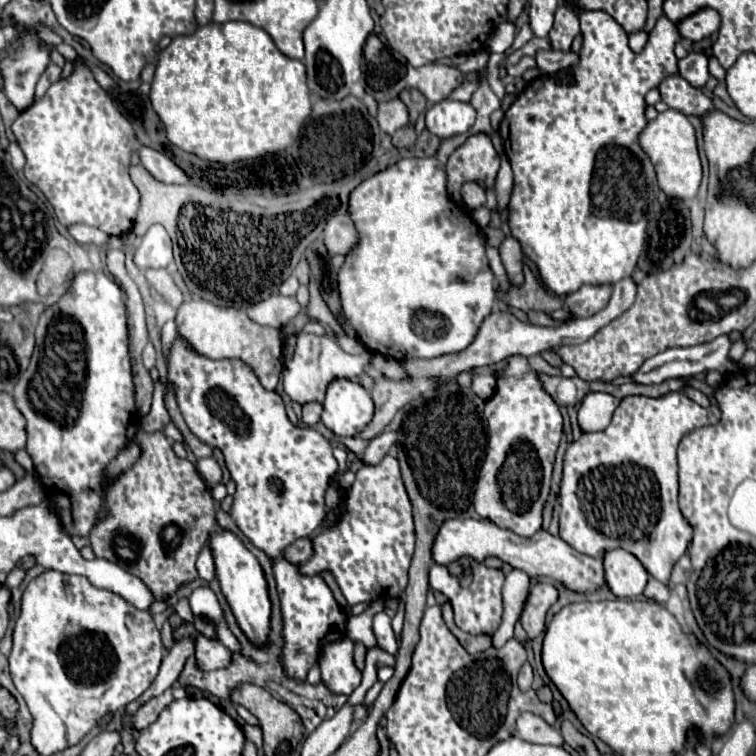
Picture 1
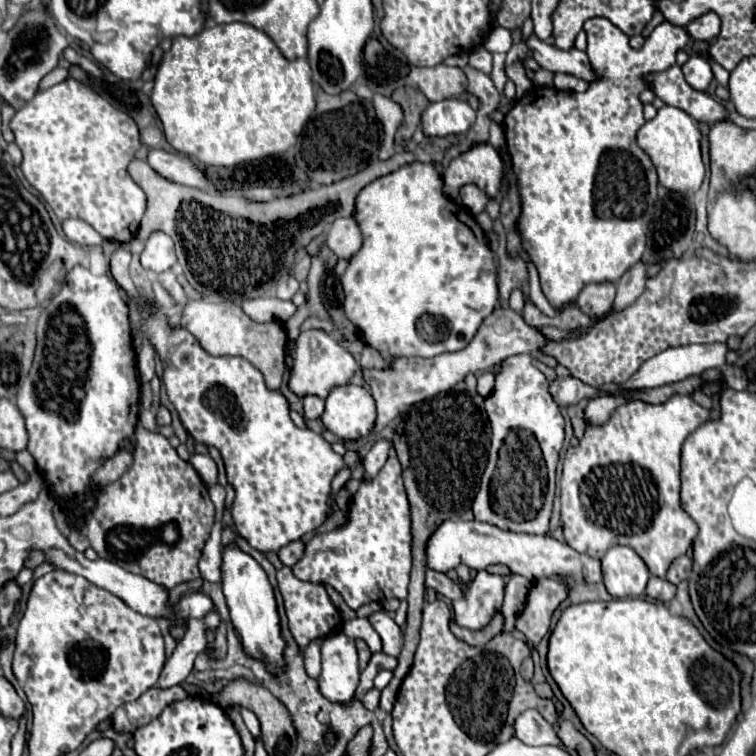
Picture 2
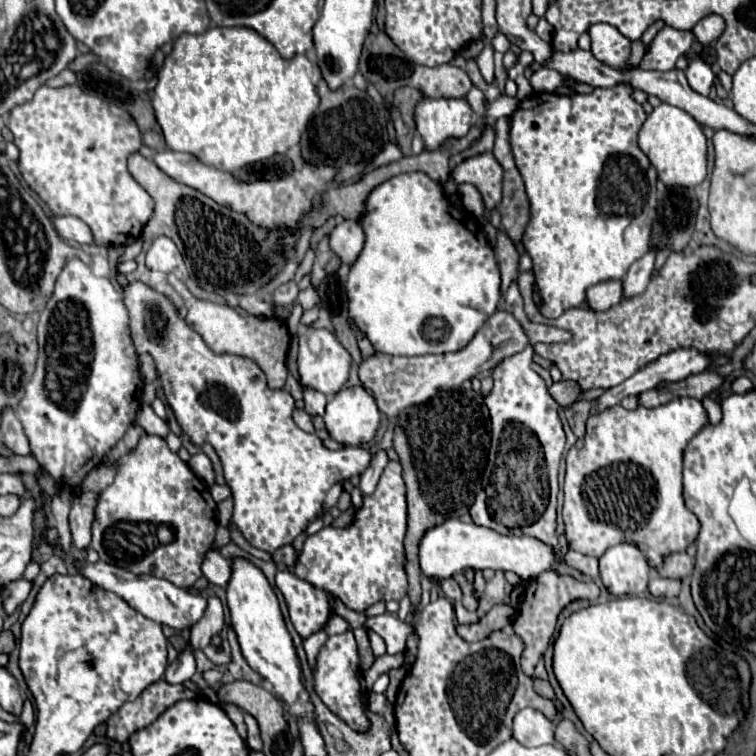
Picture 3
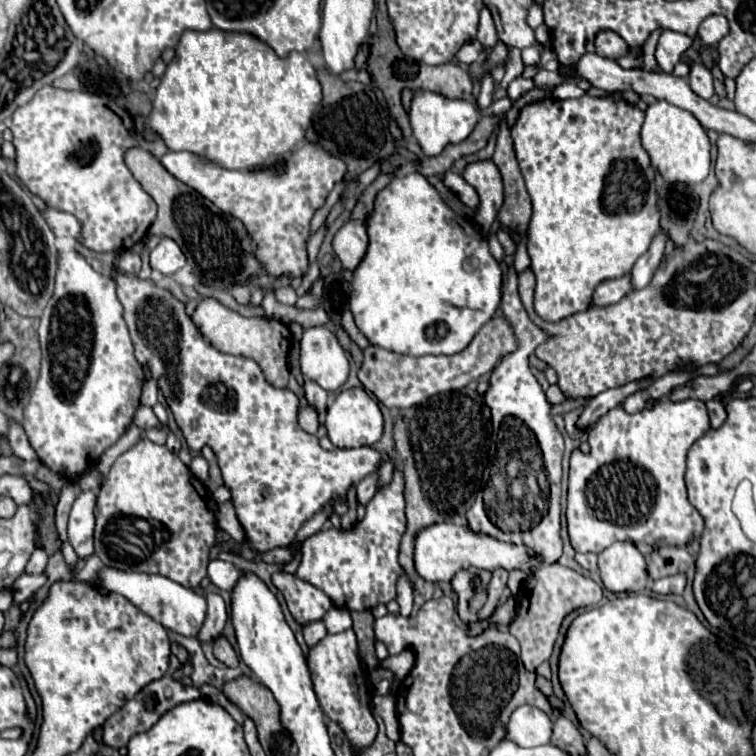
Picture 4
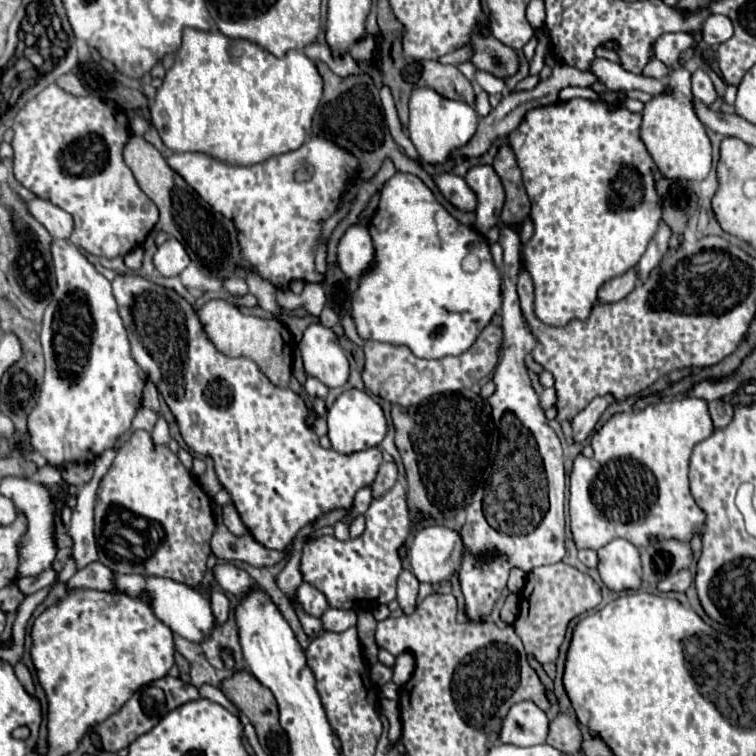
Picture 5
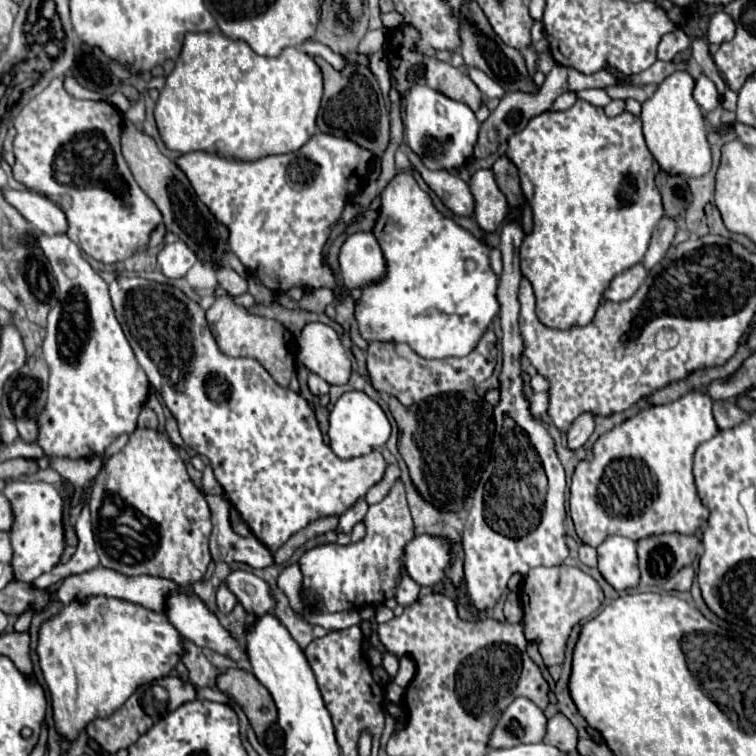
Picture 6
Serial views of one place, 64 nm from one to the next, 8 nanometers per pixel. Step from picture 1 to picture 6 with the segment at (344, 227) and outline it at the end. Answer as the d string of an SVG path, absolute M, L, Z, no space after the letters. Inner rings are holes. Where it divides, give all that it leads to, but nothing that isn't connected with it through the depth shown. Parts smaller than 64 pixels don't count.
M372 232L350 234L340 248L342 282L348 290L362 288L384 276L386 262Z

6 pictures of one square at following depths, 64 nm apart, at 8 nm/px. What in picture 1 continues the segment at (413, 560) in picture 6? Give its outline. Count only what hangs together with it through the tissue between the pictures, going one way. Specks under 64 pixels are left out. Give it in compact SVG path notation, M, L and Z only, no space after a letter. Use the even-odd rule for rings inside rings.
M446 520L436 536L432 558L436 564L450 564L462 556L470 556L478 562L482 562L486 556L498 556L500 560L508 562L512 568L522 568L528 576L550 576L564 584L564 588L578 592L578 594L590 594L604 586L604 568L602 560L586 556L570 548L562 538L548 534L546 530L538 530L532 538L516 536L510 530L498 528L494 522L486 520Z

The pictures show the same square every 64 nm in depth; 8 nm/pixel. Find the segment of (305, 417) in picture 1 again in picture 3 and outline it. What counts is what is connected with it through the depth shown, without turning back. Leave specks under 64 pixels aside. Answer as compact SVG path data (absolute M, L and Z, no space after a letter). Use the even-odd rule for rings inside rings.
M304 390L304 404L306 404L306 412L310 416L322 416L324 408L326 408L326 396L322 396L322 392L314 392L314 390Z

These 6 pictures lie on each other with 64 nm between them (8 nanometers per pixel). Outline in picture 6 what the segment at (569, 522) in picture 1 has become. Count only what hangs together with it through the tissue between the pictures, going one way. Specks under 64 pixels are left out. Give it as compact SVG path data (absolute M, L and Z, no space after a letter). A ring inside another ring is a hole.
M688 392L682 398L640 410L610 432L602 434L594 446L594 458L578 462L570 484L570 516L582 544L598 548L608 536L620 534L630 540L642 540L650 534L694 534L708 520L706 506L698 500L692 476L694 450L714 438L718 426L712 416L712 400L706 392Z

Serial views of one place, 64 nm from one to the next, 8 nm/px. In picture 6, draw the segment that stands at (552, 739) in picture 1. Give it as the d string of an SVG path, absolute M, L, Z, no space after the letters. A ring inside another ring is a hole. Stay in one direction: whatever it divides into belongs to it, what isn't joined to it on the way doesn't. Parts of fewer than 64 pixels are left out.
M528 698L514 700L502 718L498 720L492 736L492 748L512 748L518 744L542 742L546 734L546 716L544 712Z

